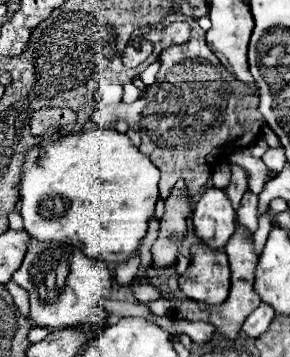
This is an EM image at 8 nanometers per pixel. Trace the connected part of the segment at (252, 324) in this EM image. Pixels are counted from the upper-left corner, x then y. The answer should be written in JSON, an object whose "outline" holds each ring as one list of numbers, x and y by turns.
{"outline":[[262,302,262,304,260,304,260,306,258,306,258,308,244,320,242,330,244,330,246,336,250,336,250,338,258,338,260,334,264,334,264,332,268,330,272,318,274,318,274,310,272,310,272,306,266,304,266,302]]}

